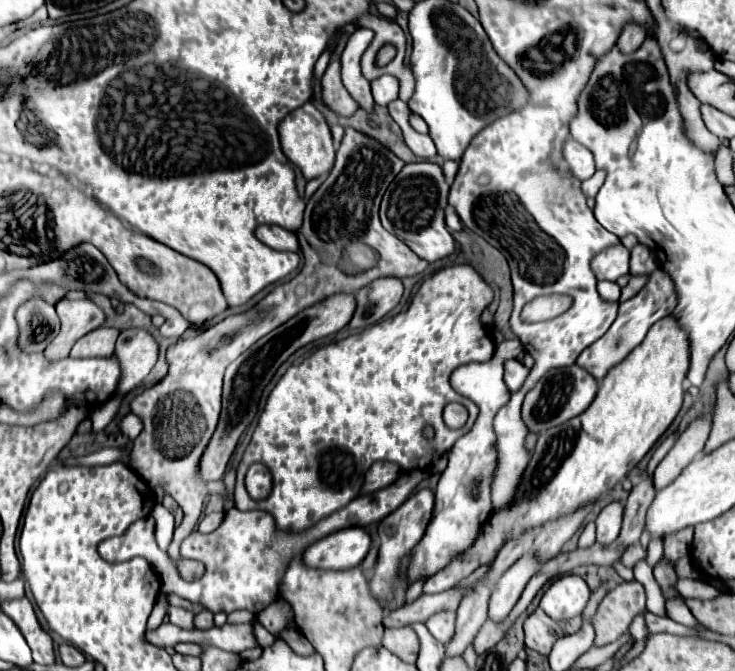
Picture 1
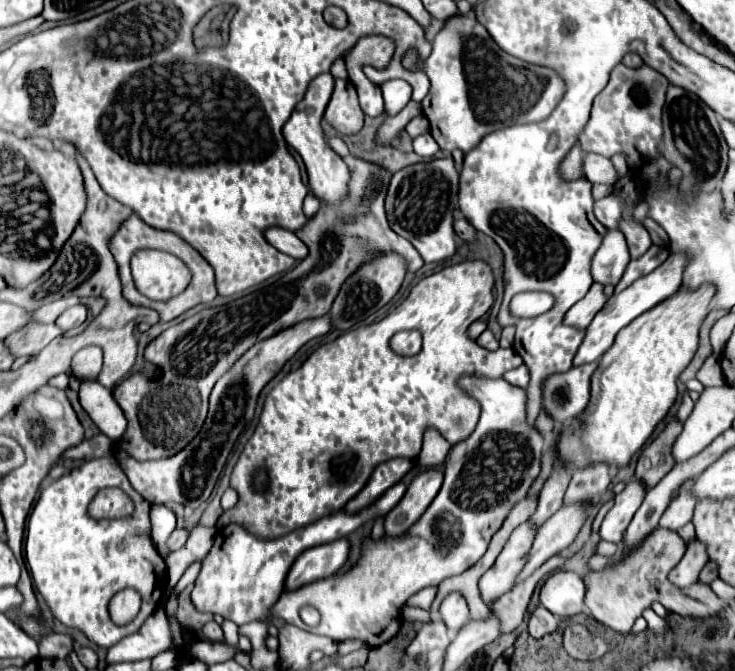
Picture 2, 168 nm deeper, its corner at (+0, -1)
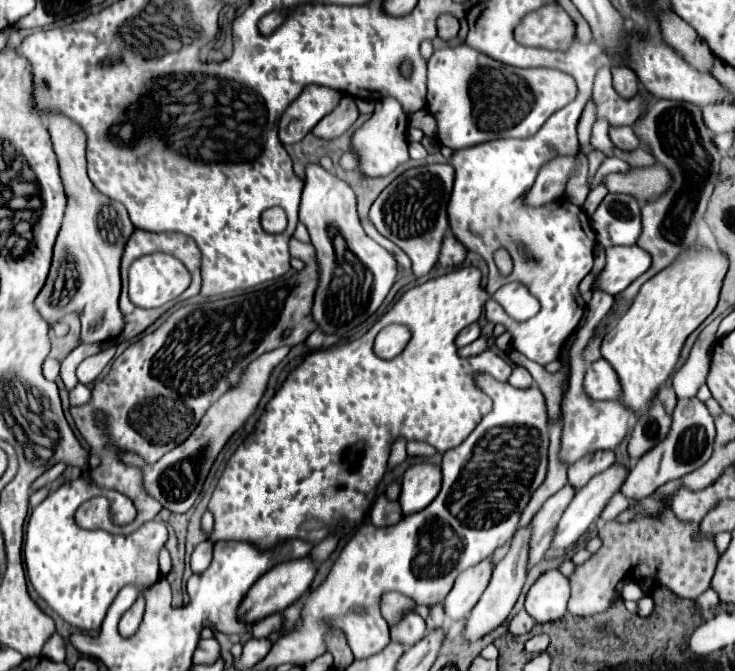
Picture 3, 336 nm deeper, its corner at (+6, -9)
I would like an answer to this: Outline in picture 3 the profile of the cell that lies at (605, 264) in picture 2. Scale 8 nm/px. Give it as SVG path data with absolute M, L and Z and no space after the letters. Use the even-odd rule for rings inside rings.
M596 244L594 248L594 268L592 268L592 276L594 276L594 286L592 286L592 302L586 306L586 312L580 320L580 326L576 330L576 340L570 348L570 380L568 380L568 392L562 400L562 444L560 444L560 452L558 458L560 462L564 462L566 466L572 466L574 462L578 462L580 458L584 458L586 454L594 454L598 450L612 450L616 444L620 444L628 432L628 422L630 416L628 412L624 412L624 408L620 408L616 404L616 400L606 400L606 402L594 402L588 400L588 396L584 396L584 392L580 392L580 384L584 378L584 348L588 344L588 340L592 338L592 332L596 330L596 324L600 324L600 320L606 316L608 308L612 308L614 304L614 296L604 292L598 286L598 278L602 274L606 266L606 248L602 244Z

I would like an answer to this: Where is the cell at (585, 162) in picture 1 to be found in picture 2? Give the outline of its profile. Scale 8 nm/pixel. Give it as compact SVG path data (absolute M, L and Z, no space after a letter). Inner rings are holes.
M598 154L586 156L584 174L592 184L612 186L618 180L618 172L616 172L614 164L610 162L610 158L604 158L604 156L598 156Z

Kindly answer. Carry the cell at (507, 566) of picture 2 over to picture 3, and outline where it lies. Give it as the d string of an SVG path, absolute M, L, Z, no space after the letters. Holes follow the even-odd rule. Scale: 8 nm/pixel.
M566 484L562 490L550 496L544 502L544 506L534 514L532 536L530 536L530 546L528 546L528 570L544 558L544 552L548 550L548 544L552 542L552 530L556 530L556 524L564 508L570 504L572 496L574 496L574 488Z

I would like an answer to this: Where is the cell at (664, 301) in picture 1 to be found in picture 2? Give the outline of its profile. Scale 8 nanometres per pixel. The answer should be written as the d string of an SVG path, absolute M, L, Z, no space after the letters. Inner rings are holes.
M670 252L670 256L664 260L664 264L660 264L656 270L638 278L626 290L610 296L606 300L604 308L594 316L594 320L586 328L586 336L584 336L580 348L574 356L574 366L582 366L582 364L588 364L588 362L600 360L600 356L614 344L614 338L616 338L618 330L622 330L626 324L630 324L630 320L634 320L642 312L650 310L658 302L672 296L678 290L678 284L682 284L682 268L686 268L686 256L682 256L682 252Z

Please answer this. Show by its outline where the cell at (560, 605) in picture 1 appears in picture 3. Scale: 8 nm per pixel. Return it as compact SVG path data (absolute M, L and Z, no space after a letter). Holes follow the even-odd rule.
M558 570L544 572L526 596L526 612L536 622L554 622L568 612L570 580Z

